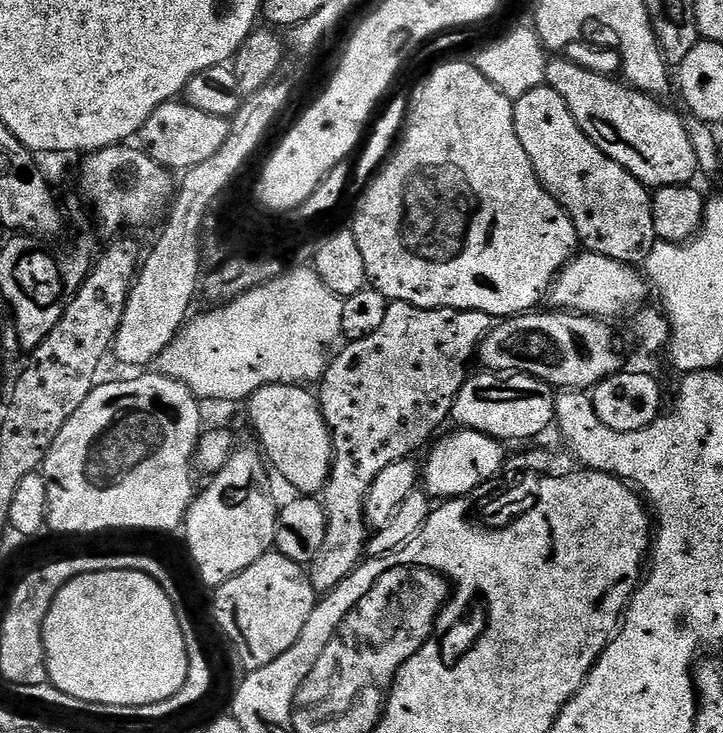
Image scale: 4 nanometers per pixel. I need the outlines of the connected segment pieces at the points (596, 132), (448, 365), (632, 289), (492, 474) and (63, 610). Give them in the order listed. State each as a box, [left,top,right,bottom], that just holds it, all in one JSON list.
[[544,59,700,190],[308,300,493,594],[550,250,650,318],[422,431,506,501],[44,568,188,706]]

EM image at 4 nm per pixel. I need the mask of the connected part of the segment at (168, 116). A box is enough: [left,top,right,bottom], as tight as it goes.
[138,99,229,174]

